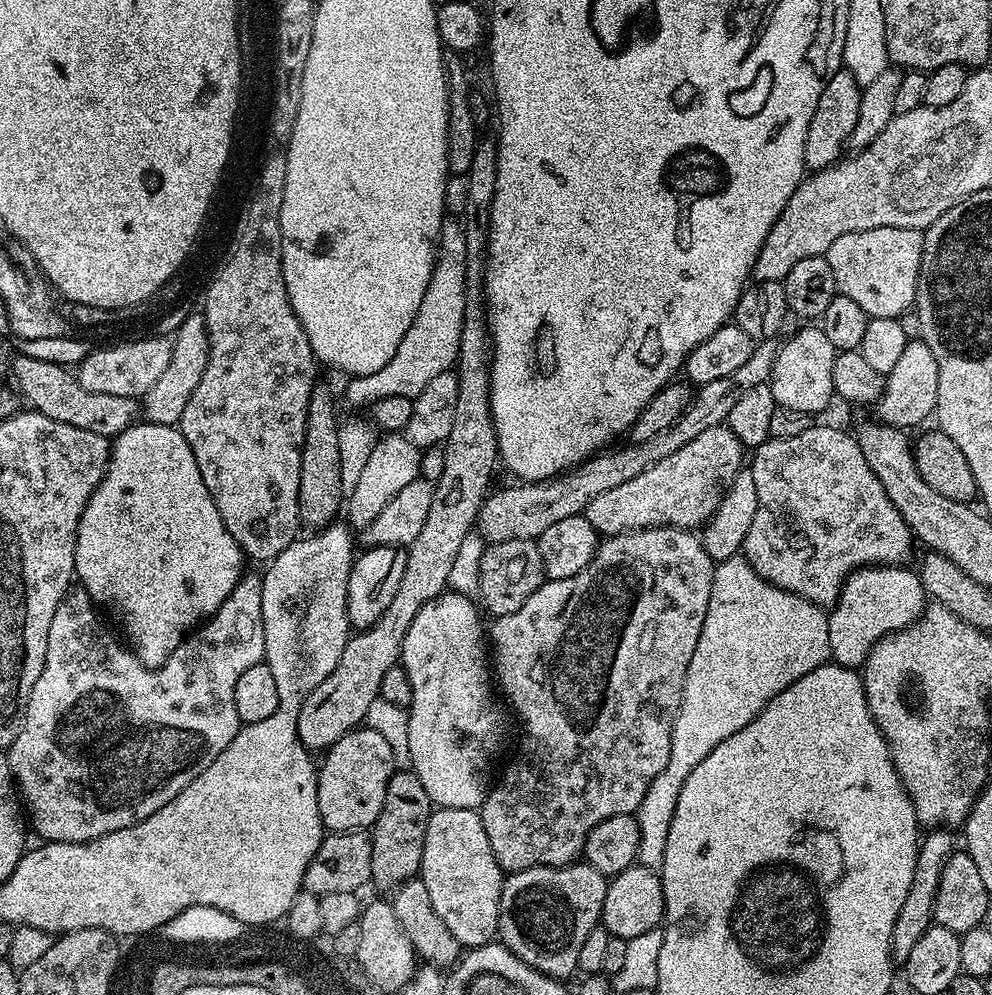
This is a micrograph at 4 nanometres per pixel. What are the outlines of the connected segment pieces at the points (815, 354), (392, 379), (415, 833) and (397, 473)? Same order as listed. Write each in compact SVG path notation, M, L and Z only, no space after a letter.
M819 326L800 327L804 328L798 329L788 341L783 341L780 344L780 353L774 362L774 370L770 381L772 393L777 404L790 406L793 410L819 414L819 412L827 410L828 403L834 400L836 396L836 391L834 390L834 362L838 353L834 346L830 346L830 338L826 338L823 328Z
M446 218L440 225L436 263L414 322L386 366L374 374L351 377L346 382L346 394L352 403L374 404L386 397L415 398L431 378L449 371L455 365L459 357L461 326L464 324L467 275L468 251L463 225L457 219Z
M397 770L392 773L386 786L386 798L382 810L372 823L372 879L373 885L395 889L397 884L405 884L420 871L422 846L426 842L426 826L434 811L432 799L426 794L426 786L411 770Z
M384 434L375 441L359 481L355 483L353 492L346 496L346 520L353 529L362 530L370 526L370 522L382 514L386 502L390 502L390 498L394 498L402 486L410 486L410 482L417 480L420 475L420 454L421 449L414 447L403 434Z

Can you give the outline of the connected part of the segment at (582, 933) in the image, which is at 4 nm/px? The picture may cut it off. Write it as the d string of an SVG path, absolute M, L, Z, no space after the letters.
M587 862L561 868L542 866L507 877L500 891L499 943L526 966L547 976L568 978L578 969L578 952L587 935L601 923L608 880Z

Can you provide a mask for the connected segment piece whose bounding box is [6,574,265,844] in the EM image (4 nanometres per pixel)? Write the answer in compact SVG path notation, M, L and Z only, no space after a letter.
M245 574L234 586L234 590L222 602L222 606L213 616L209 616L203 626L184 637L184 641L174 649L170 658L160 668L148 668L140 661L132 649L118 639L117 633L104 625L99 616L97 605L92 603L90 594L82 587L73 587L58 602L58 610L54 610L54 618L50 618L50 630L46 638L46 658L42 666L42 674L38 674L38 682L34 682L34 690L30 690L28 705L24 711L24 725L20 727L18 738L6 750L8 765L12 767L12 778L16 782L23 803L32 811L32 828L44 842L86 842L97 840L99 836L110 834L114 830L122 830L131 824L142 822L154 814L154 810L162 810L166 802L174 799L182 789L190 786L230 742L240 733L242 727L238 718L238 710L234 707L234 685L250 666L261 663L264 654L264 623L262 622L262 586L263 579L259 575Z

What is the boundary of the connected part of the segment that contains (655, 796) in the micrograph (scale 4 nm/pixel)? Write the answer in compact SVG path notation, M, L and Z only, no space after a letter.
M737 554L716 564L702 638L698 638L698 646L694 646L682 706L672 727L670 762L666 762L666 770L650 782L646 798L642 798L640 808L634 813L640 833L638 860L643 867L656 870L664 860L666 834L670 834L674 806L678 806L678 794L682 794L682 786L686 778L690 778L690 770L694 770L694 766L698 766L698 762L702 762L702 758L706 758L718 742L726 742L730 734L738 734L742 726L749 724L774 697L782 694L782 690L798 682L802 674L810 674L810 670L818 670L818 666L831 660L828 612L821 605L766 582L748 565L743 555Z

